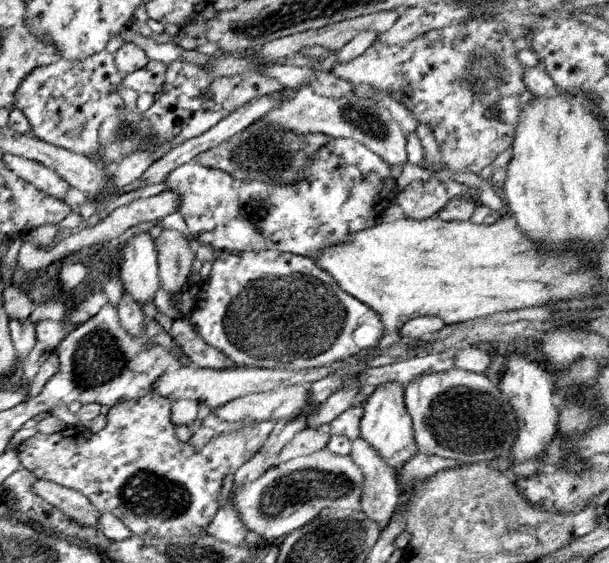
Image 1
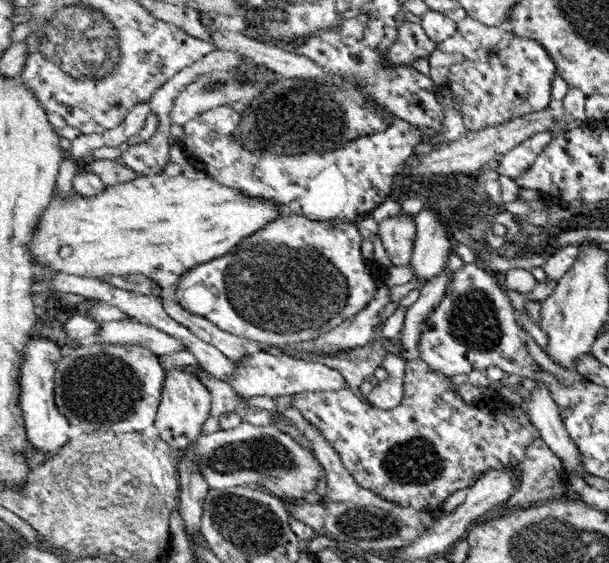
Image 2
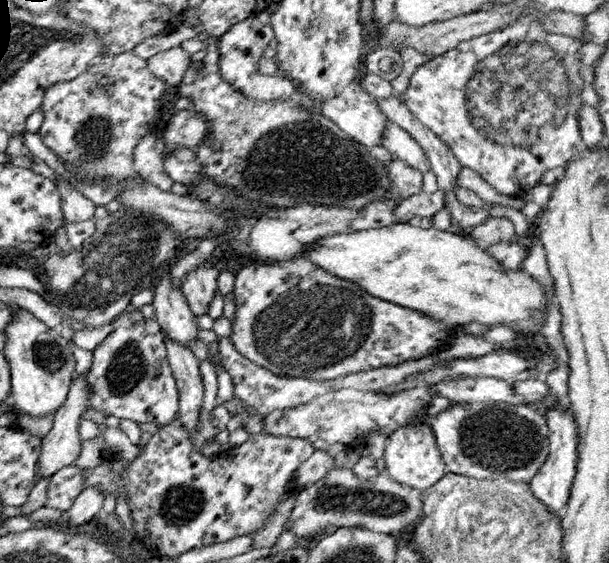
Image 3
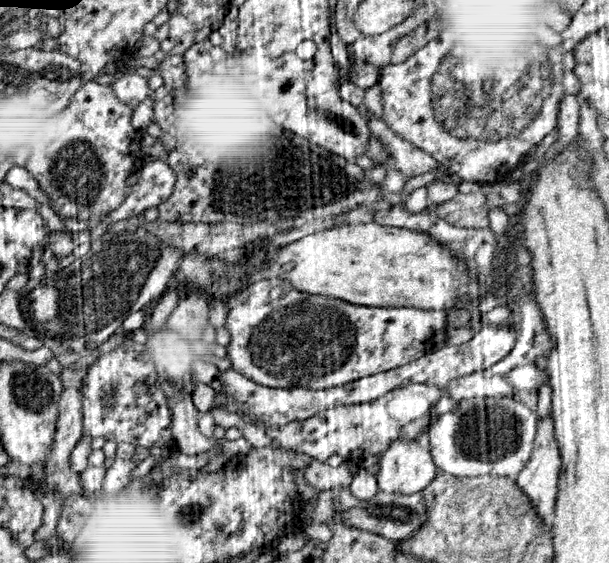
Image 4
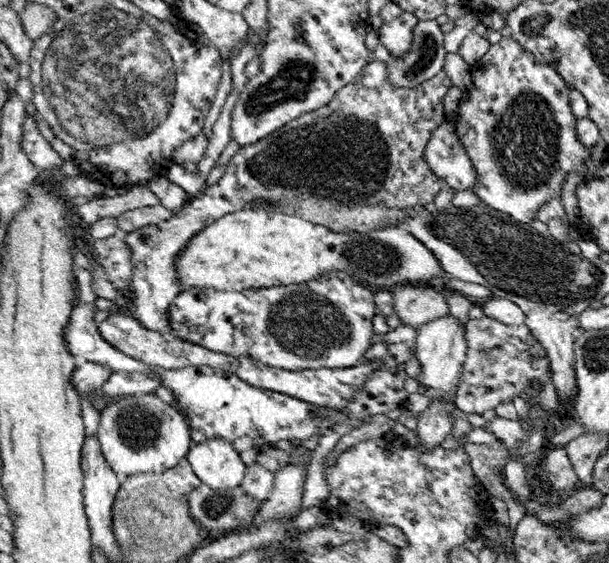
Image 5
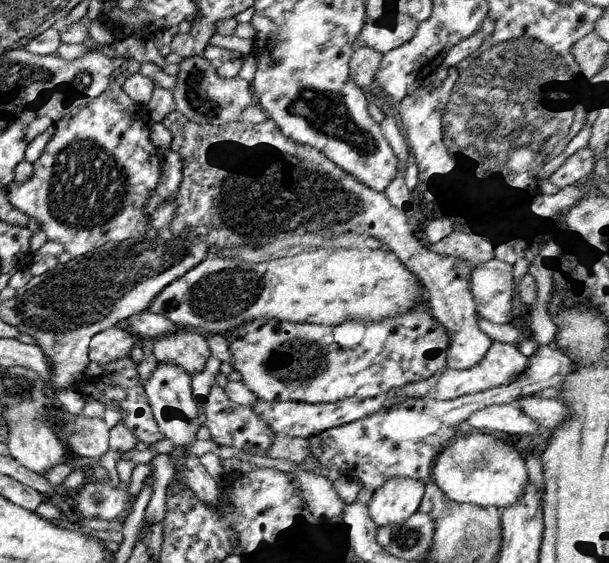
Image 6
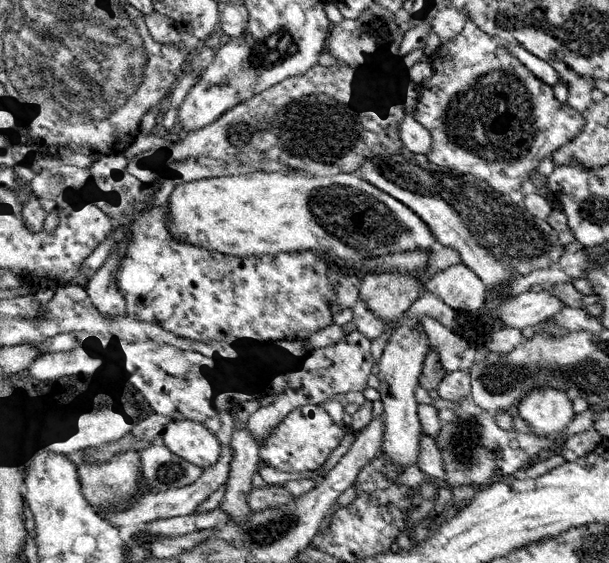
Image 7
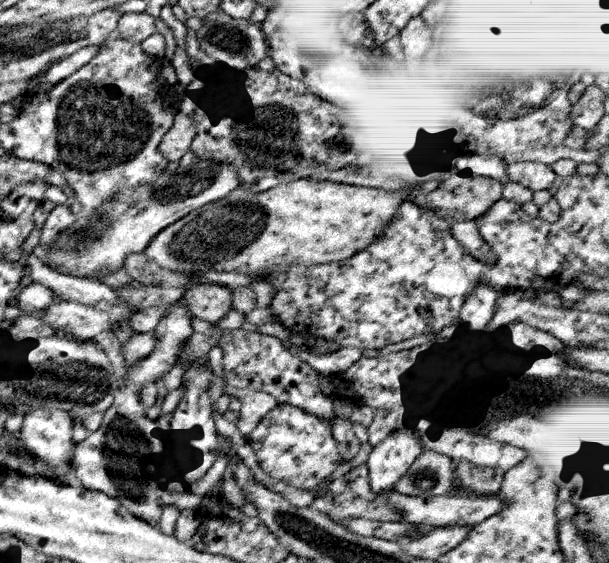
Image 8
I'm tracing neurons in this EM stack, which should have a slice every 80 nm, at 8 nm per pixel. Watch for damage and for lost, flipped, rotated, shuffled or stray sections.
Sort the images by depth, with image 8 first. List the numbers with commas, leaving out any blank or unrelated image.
8, 7, 6, 5, 4, 3, 2, 1

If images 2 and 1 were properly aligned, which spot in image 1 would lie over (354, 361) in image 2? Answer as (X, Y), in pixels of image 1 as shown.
(220, 391)

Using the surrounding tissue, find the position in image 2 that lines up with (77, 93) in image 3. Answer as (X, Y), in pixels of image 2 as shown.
(512, 56)

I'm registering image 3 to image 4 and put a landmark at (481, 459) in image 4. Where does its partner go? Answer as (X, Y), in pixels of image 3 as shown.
(491, 464)

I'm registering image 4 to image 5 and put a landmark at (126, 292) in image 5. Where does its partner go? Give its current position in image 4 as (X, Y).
(493, 296)

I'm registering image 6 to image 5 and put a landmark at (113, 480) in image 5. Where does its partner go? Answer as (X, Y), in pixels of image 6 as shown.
(506, 509)

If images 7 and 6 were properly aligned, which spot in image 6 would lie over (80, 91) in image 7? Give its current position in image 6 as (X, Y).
(499, 147)

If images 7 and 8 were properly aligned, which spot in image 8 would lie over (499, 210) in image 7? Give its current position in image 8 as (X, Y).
(91, 219)

